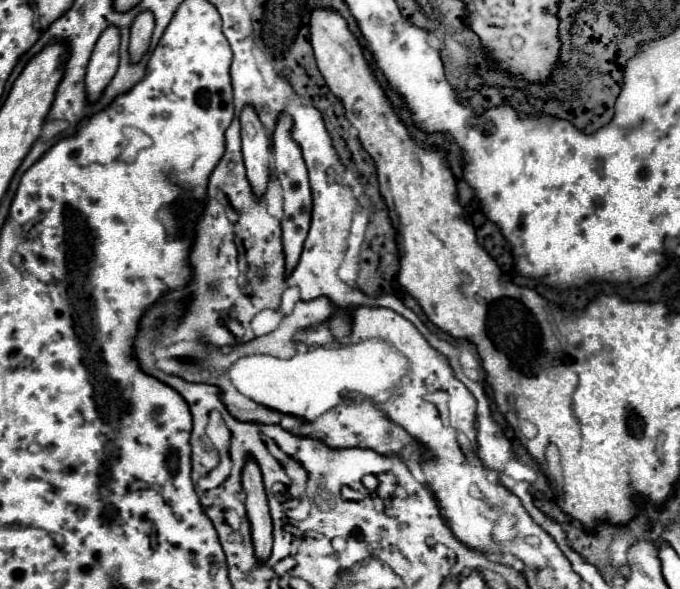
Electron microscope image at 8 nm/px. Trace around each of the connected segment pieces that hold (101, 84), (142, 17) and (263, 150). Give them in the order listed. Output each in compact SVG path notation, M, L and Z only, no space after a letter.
M109 26L103 30L103 34L95 44L85 76L87 94L91 96L91 100L97 100L101 96L103 88L111 82L111 76L115 74L115 68L119 64L119 42L121 42L119 28Z
M149 10L139 12L137 18L133 20L133 26L131 26L131 42L129 42L131 60L141 60L141 56L149 48L153 28L155 28L153 12L149 12Z
M245 106L241 112L241 138L243 138L243 162L247 168L247 178L257 196L263 196L269 184L269 136L259 120L253 106Z

